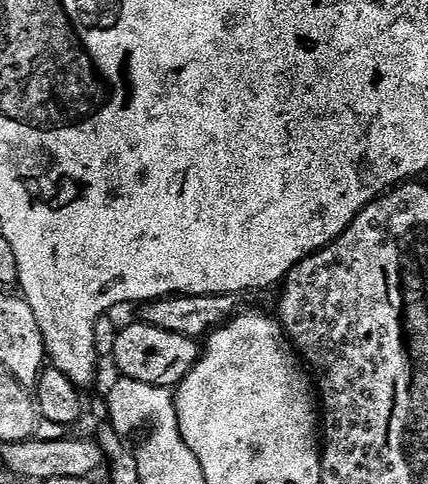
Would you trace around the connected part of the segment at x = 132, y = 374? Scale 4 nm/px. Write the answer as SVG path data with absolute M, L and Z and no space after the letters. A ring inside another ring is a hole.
M142 322L134 323L125 325L116 334L115 345L111 348L115 364L119 367L118 375L128 376L137 382L149 382L149 386L174 389L195 369L201 355L200 345L181 334L169 334L169 330L157 330L157 326Z

